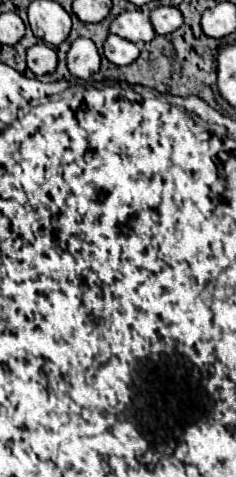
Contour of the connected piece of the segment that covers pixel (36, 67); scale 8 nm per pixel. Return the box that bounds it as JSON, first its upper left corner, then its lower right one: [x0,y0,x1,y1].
[27,43,57,75]

